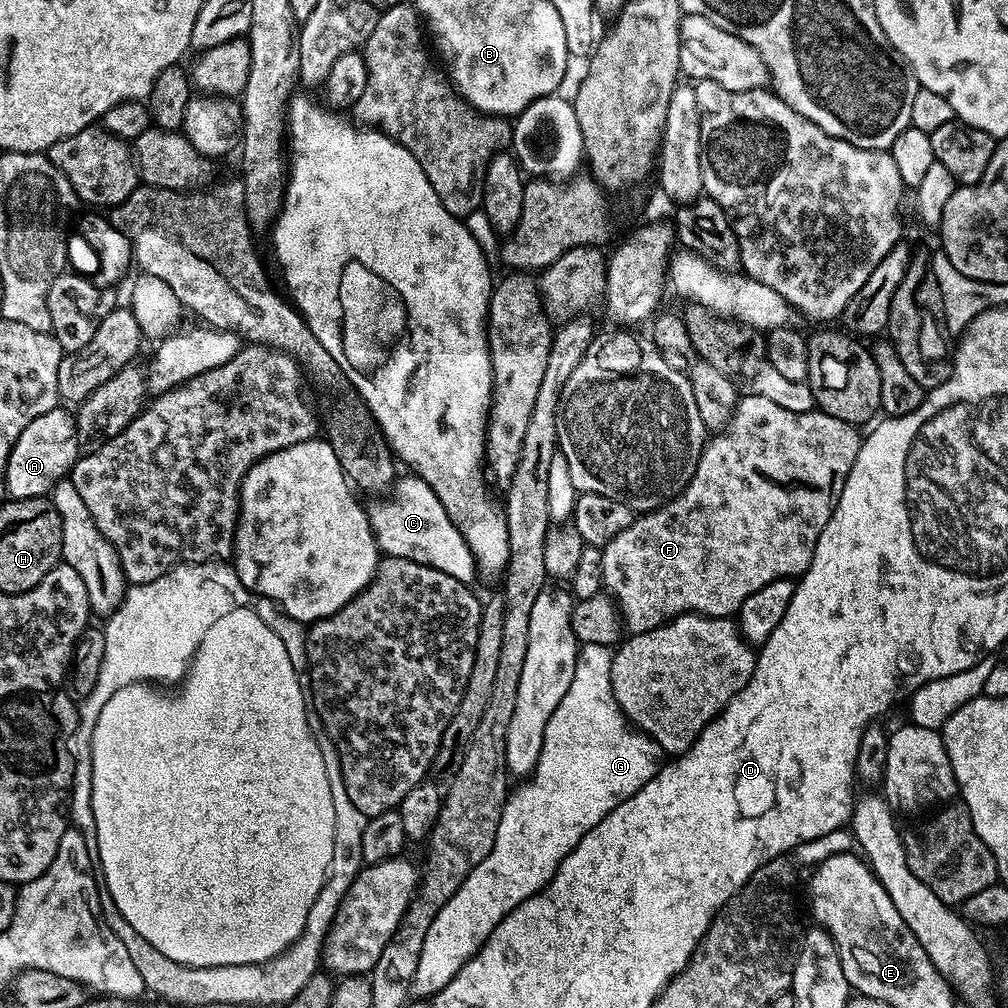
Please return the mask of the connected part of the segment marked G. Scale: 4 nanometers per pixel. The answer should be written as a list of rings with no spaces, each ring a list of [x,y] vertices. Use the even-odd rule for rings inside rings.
[[[580,644],[576,653],[574,678],[562,702],[550,714],[544,727],[542,750],[538,754],[536,768],[530,774],[532,784],[524,784],[516,793],[509,795],[500,812],[498,834],[494,846],[474,870],[458,886],[458,890],[448,899],[446,906],[438,910],[430,930],[426,930],[426,942],[422,942],[422,954],[418,958],[418,970],[414,970],[408,996],[429,998],[440,992],[462,970],[462,966],[471,956],[476,955],[481,946],[490,938],[490,934],[509,916],[523,900],[529,900],[535,892],[548,887],[554,878],[556,867],[578,846],[578,842],[614,806],[630,798],[650,778],[656,776],[657,768],[662,764],[660,747],[645,732],[633,726],[618,706],[610,686],[610,666],[613,649],[607,644]]]

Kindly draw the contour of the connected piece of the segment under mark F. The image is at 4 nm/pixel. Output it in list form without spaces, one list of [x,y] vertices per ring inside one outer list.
[[[755,394],[747,395],[742,398],[740,396],[735,401],[734,411],[731,413],[731,420],[728,421],[727,427],[723,431],[717,431],[711,437],[713,440],[705,446],[704,453],[701,454],[700,461],[696,464],[696,469],[694,469],[694,464],[690,475],[687,477],[684,491],[679,496],[672,497],[668,503],[660,505],[659,508],[637,515],[625,529],[617,533],[602,548],[600,561],[602,562],[602,578],[604,579],[603,587],[614,597],[623,623],[629,633],[649,632],[657,628],[659,624],[670,621],[675,616],[685,614],[711,616],[713,618],[731,617],[733,612],[739,609],[741,601],[746,599],[747,596],[762,590],[762,586],[766,586],[775,580],[799,578],[810,564],[812,547],[816,544],[816,536],[820,532],[820,527],[828,521],[828,515],[832,512],[834,489],[838,484],[836,472],[846,474],[850,470],[850,466],[860,449],[861,429],[855,424],[842,422],[842,418],[834,418],[819,410],[810,412],[782,410],[782,406],[770,402],[770,398],[762,398]]]

